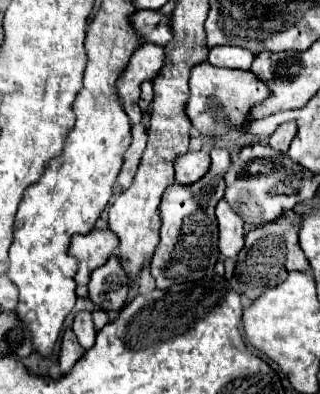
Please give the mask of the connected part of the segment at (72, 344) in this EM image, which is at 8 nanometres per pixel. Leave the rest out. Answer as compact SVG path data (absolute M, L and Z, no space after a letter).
M67 329L65 335L63 335L61 353L59 353L59 365L61 365L63 375L67 375L67 373L73 369L73 365L83 357L83 353L85 353L85 351L83 351L81 345L75 341L75 335L71 333L71 329Z

